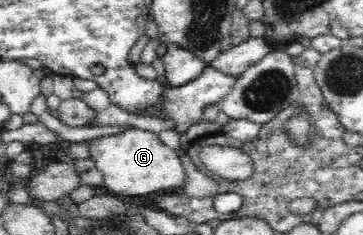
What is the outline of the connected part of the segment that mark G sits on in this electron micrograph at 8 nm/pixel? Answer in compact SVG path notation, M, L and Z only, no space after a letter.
M129 126L120 133L89 141L90 160L102 172L102 185L109 193L149 196L183 189L187 173L180 156L169 146L165 146L157 135L155 132Z

